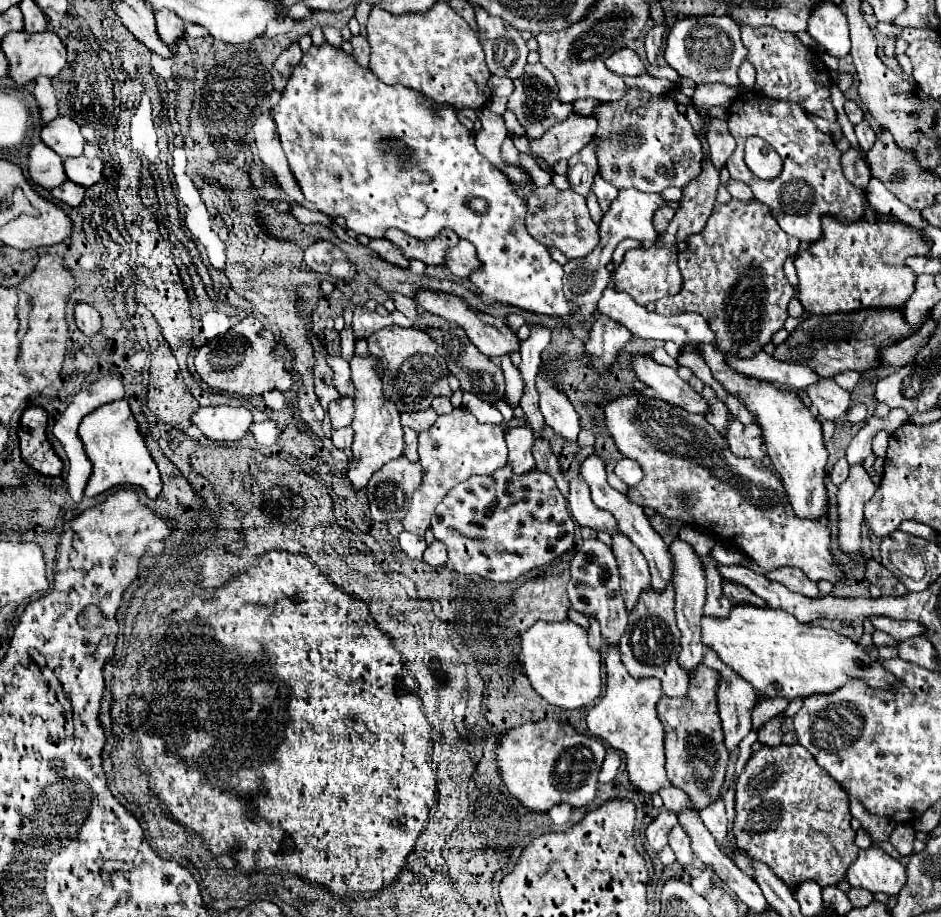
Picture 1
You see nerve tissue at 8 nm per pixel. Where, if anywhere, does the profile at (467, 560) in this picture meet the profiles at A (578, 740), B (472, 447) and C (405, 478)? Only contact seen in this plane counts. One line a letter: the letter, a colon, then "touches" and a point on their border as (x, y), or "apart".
A: apart
B: touches (459, 483)
C: apart

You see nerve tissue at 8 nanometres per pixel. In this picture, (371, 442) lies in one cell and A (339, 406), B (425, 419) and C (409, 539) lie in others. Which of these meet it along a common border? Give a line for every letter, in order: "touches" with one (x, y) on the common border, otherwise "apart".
A: touches (353, 409)
B: touches (400, 422)
C: apart

